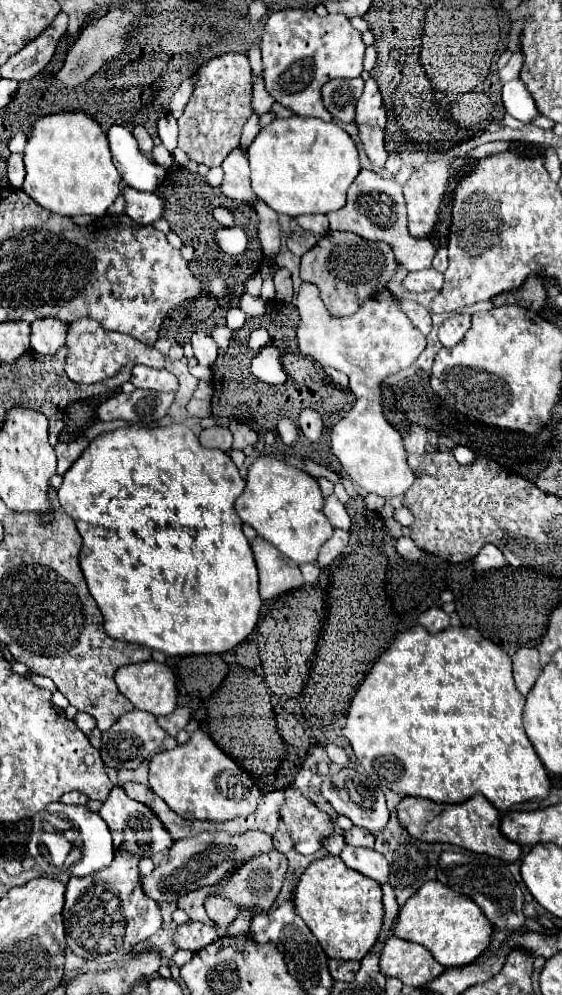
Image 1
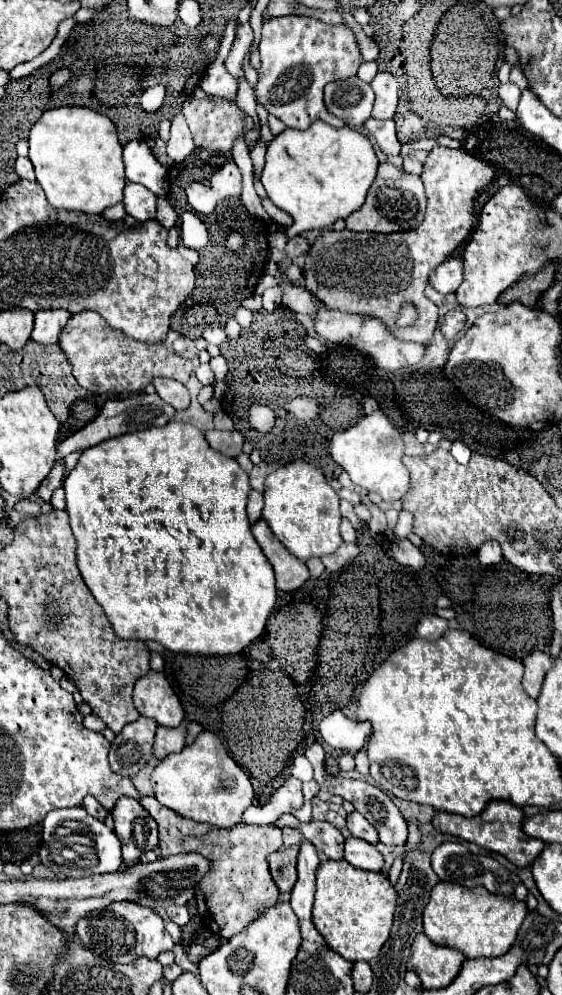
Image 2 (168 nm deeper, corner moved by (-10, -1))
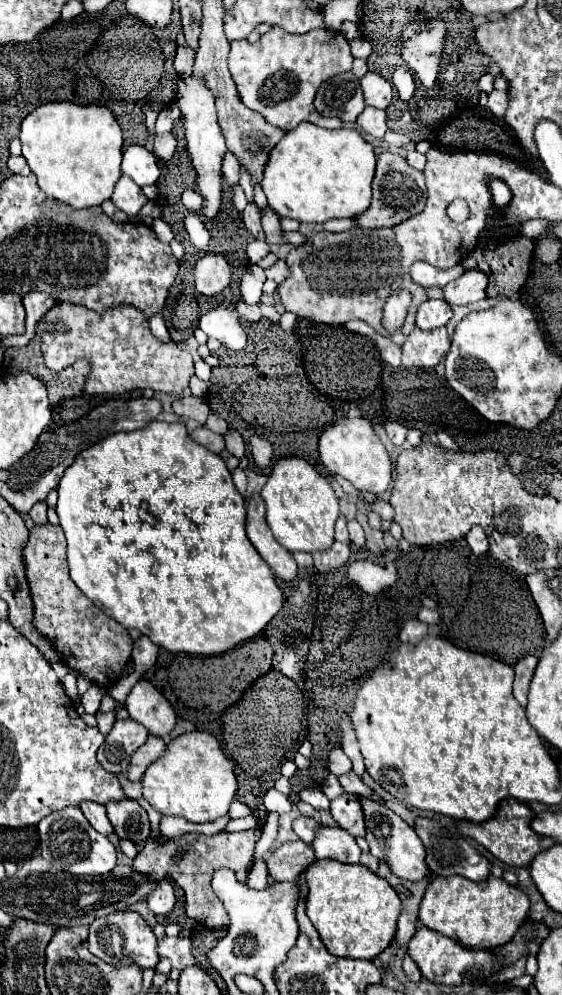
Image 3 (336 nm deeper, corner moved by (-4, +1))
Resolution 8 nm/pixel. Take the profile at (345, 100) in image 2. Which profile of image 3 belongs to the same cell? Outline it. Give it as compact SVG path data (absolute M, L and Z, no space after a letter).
M343 72L325 80L315 96L315 108L323 116L337 116L343 124L355 124L363 112L363 90L353 72Z

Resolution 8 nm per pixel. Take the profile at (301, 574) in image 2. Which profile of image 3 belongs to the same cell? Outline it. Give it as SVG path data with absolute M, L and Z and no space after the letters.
M253 494L247 500L247 536L279 580L291 582L297 576L297 562L293 554L275 540L265 522L265 502L259 494Z

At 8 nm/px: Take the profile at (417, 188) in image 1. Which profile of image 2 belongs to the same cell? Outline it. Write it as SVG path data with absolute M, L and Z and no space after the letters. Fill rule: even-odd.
M435 146L425 160L421 178L429 200L425 218L417 228L393 234L325 230L311 244L303 274L305 288L327 308L377 318L395 338L423 344L433 338L439 322L437 306L423 294L427 276L471 234L475 224L475 200L479 192L495 180L495 168L465 150ZM403 302L413 302L419 308L419 318L409 326L409 332L395 326Z

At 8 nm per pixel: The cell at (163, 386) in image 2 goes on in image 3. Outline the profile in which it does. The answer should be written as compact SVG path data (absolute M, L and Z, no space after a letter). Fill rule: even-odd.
M179 398L179 402L175 400L173 404L173 412L179 414L179 416L185 416L185 418L193 418L197 420L199 424L205 424L207 420L207 414L209 414L209 406L207 402L203 402L201 398ZM179 404L179 406L177 406Z

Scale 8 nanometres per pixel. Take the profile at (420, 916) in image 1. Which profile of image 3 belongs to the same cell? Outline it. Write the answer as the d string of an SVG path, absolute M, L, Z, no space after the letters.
M451 876L433 878L429 882L419 906L419 920L425 928L449 936L467 948L489 950L507 944L527 918L527 912L527 894L515 886L509 886L501 878L489 876L487 882L477 884L463 876Z

